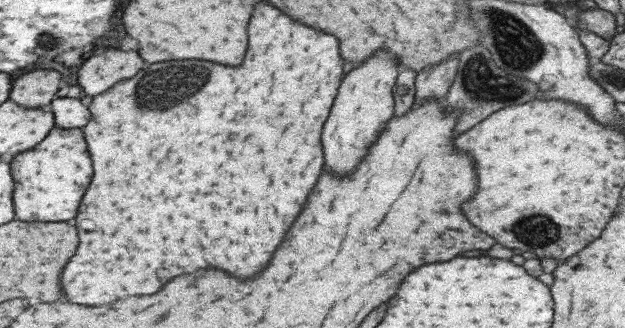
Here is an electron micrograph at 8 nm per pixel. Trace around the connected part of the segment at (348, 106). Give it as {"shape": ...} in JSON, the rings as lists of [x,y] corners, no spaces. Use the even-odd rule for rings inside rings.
{"shape":[[[376,51],[368,61],[362,61],[358,67],[348,71],[342,77],[338,93],[334,97],[334,105],[330,115],[322,127],[322,149],[326,167],[334,173],[348,173],[358,161],[364,157],[366,147],[376,141],[382,129],[392,115],[392,85],[400,73],[400,65],[396,57],[384,51]]]}

